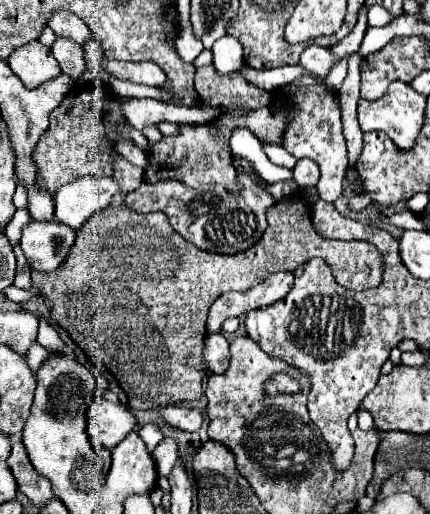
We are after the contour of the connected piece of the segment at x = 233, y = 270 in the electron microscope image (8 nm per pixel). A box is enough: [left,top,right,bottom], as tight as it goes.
[32,158,382,410]

